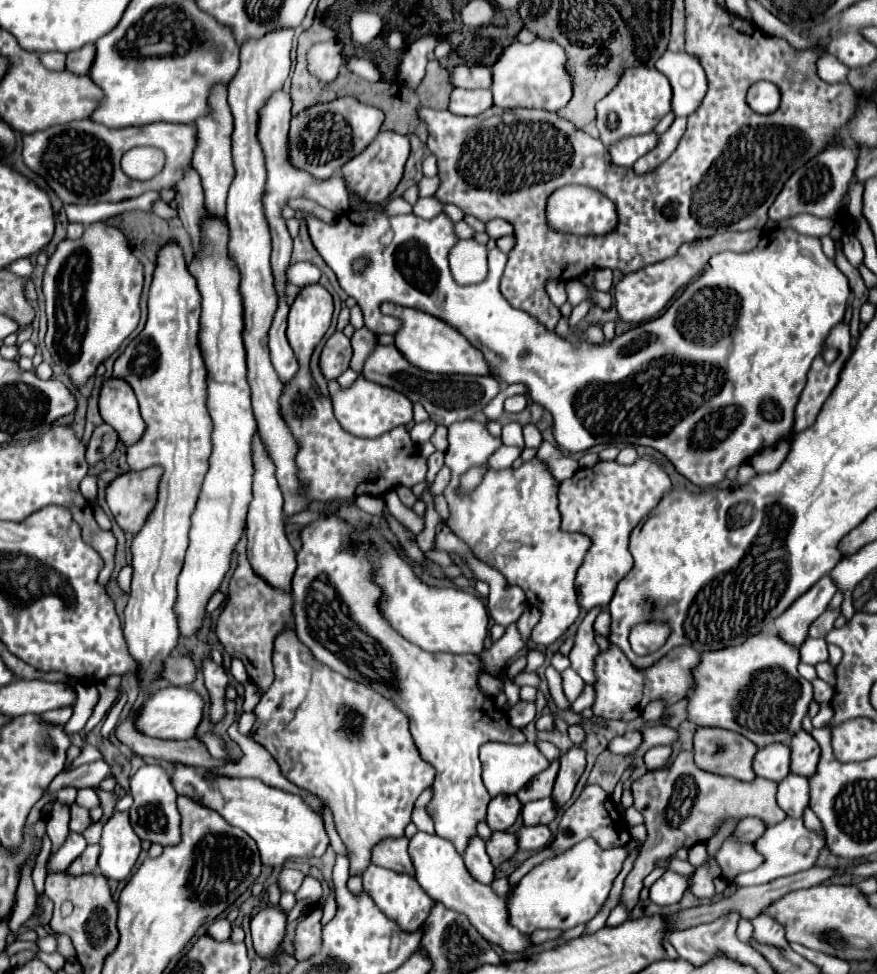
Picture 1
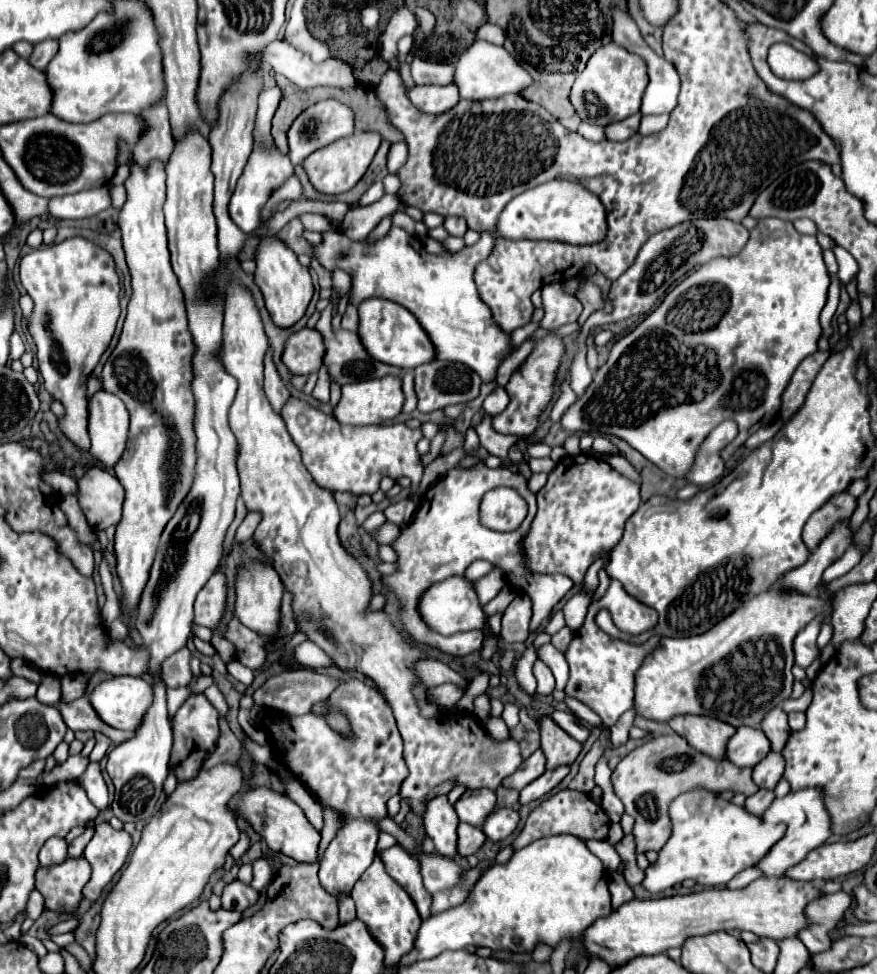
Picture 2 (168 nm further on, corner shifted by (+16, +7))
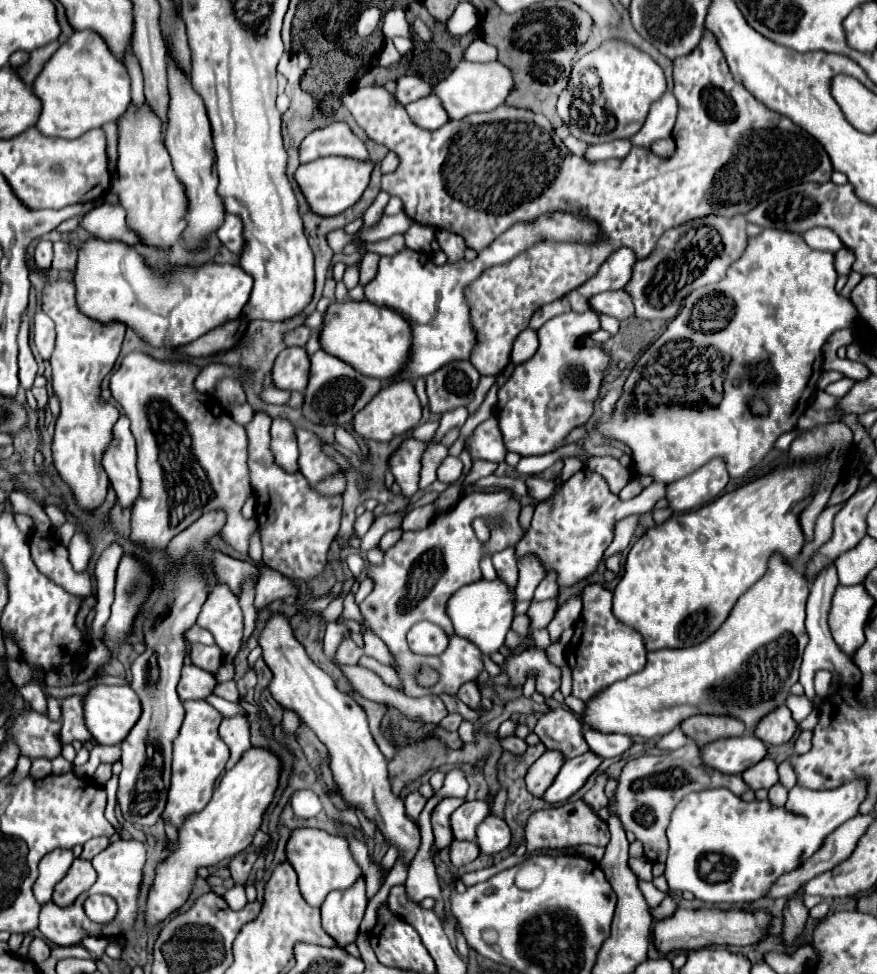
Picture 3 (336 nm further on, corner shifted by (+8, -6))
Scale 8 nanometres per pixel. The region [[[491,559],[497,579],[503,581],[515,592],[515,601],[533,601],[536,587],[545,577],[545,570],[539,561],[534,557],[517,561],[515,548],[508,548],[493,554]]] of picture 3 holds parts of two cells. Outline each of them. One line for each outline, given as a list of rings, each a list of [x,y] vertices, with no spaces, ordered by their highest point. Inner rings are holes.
[[[508,548],[500,553],[493,554],[491,559],[497,573],[497,579],[503,581],[508,588],[514,591],[519,580],[515,548]]]
[[[527,557],[517,561],[519,580],[515,592],[515,601],[533,601],[533,596],[538,584],[545,577],[543,566],[534,557]]]

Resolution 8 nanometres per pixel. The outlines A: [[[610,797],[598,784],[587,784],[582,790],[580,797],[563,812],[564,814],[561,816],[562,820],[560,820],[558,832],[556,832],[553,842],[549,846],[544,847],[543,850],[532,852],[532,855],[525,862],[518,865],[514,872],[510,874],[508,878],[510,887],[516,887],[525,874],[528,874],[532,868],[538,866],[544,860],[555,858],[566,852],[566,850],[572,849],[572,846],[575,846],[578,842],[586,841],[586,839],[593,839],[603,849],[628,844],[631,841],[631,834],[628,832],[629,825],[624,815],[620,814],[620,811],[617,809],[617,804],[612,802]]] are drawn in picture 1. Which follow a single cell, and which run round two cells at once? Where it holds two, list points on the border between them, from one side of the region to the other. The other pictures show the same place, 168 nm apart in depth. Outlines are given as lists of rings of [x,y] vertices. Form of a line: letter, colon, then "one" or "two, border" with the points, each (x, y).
A: one

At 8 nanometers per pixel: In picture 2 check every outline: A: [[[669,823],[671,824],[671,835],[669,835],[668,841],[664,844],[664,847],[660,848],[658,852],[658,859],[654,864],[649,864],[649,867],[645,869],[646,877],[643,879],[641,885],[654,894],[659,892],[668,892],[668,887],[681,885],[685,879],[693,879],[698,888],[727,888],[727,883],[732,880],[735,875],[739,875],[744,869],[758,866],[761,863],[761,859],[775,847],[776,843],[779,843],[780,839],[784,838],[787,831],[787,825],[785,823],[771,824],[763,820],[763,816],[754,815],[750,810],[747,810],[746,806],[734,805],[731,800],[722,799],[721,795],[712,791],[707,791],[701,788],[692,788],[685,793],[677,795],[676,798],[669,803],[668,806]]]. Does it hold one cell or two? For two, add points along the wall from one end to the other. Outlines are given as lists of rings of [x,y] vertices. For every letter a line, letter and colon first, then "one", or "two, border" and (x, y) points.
A: one

